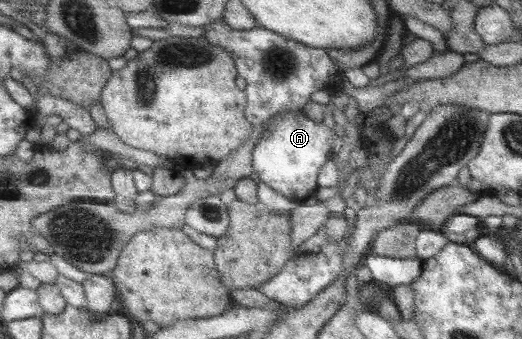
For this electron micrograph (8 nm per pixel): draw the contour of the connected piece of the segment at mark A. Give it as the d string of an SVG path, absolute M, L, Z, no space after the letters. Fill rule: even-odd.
M302 109L288 110L283 114L276 114L267 121L267 132L264 132L253 151L253 166L259 175L259 180L265 181L272 189L282 193L290 200L304 201L307 198L315 197L320 189L319 177L323 167L331 161L332 147L336 143L336 131L330 129L322 122L310 119Z

